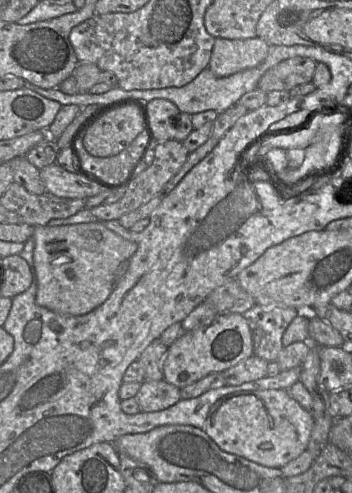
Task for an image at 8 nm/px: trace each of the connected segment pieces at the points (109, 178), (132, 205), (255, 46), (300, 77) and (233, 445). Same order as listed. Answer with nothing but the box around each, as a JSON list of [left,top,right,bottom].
[[76,126,152,183],[91,139,189,221],[209,37,269,78],[258,57,317,93],[204,389,314,468]]

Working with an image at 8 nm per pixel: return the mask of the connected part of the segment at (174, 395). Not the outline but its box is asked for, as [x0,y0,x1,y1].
[135,380,181,412]

